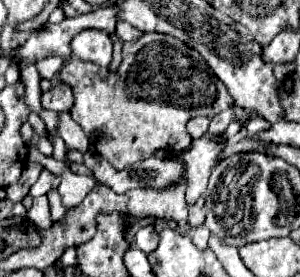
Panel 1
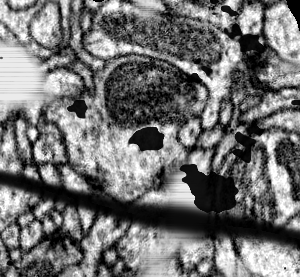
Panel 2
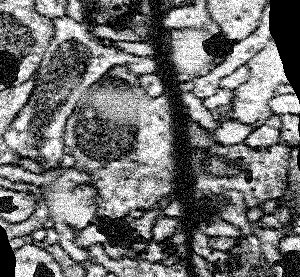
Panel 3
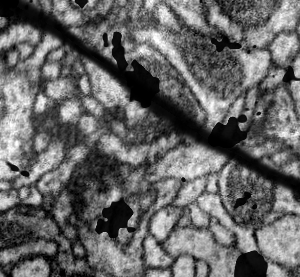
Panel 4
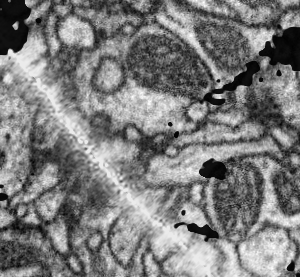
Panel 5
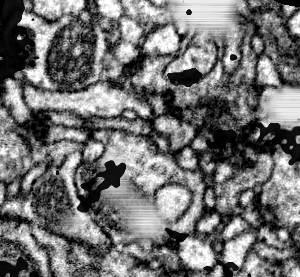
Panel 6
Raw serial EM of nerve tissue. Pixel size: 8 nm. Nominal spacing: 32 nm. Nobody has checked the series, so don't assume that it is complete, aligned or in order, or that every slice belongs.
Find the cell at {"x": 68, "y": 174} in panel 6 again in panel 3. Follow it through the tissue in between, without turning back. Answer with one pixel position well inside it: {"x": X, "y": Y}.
{"x": 75, "y": 58}

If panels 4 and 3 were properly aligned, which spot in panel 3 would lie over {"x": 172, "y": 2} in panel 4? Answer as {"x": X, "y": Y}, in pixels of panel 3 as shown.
{"x": 12, "y": 118}

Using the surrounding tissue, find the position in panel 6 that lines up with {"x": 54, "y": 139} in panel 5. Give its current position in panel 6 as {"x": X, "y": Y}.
{"x": 251, "y": 165}

